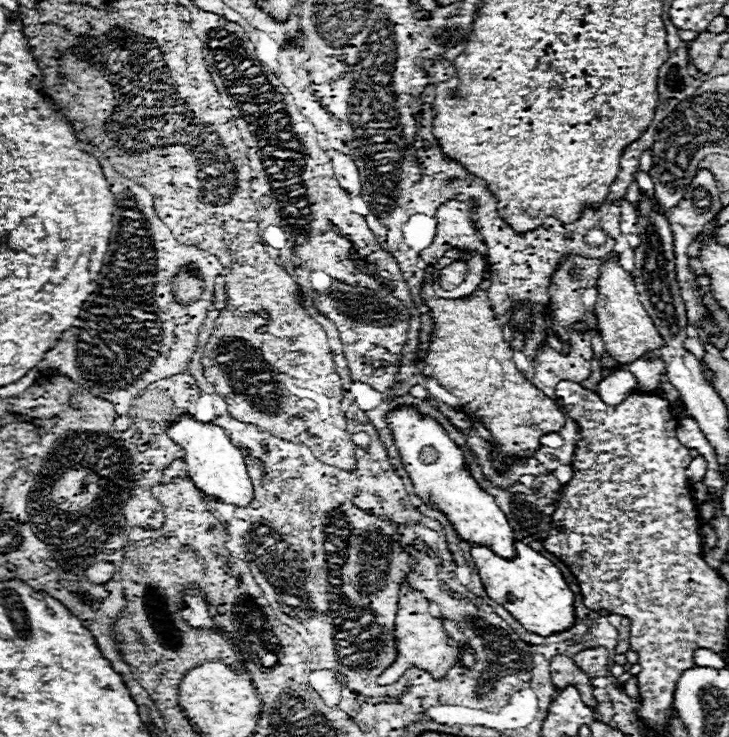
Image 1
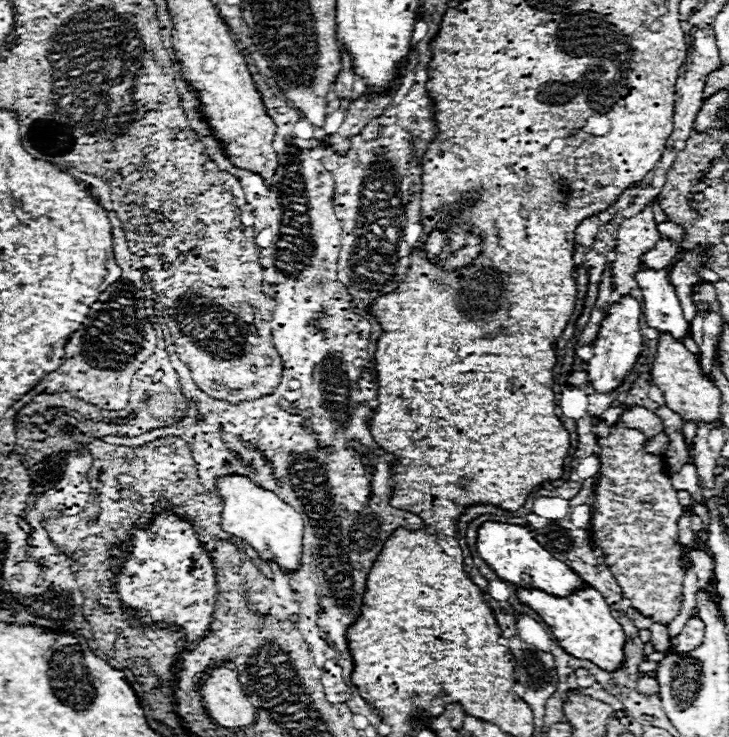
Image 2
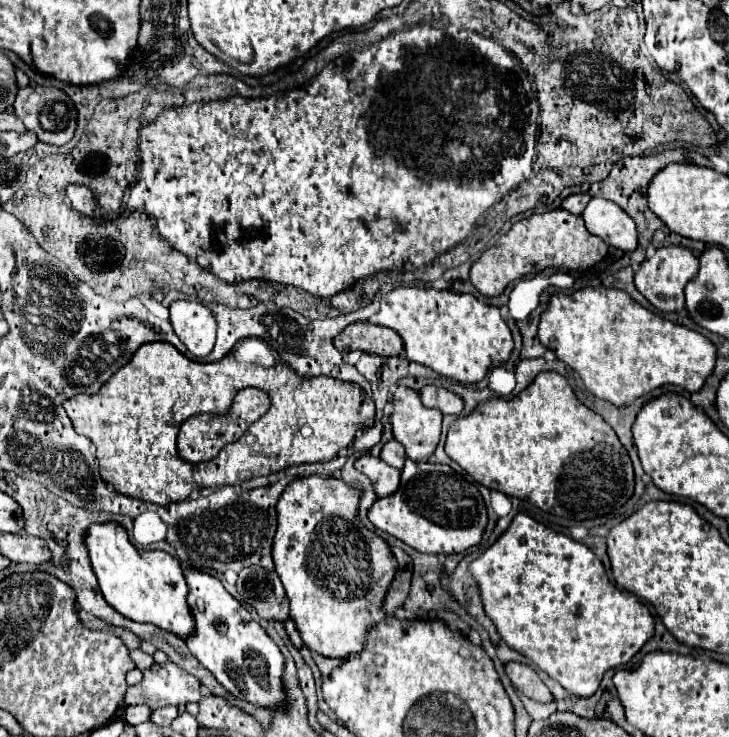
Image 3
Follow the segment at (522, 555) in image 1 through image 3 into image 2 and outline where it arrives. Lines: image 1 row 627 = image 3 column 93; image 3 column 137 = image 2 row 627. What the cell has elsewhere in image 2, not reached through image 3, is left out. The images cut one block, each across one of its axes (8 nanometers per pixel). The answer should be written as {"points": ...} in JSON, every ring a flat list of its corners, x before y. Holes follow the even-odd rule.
{"points":[[516,586,516,596,520,604,534,610,540,616,540,620,548,624,548,628,556,638,556,644,564,648,568,654,582,660,590,660,604,670,616,670,624,662,624,640,626,640,624,630,612,618,610,606,606,604,604,596,592,586,580,588,578,592,572,592,566,598,550,596,542,590,534,592,534,588]]}

